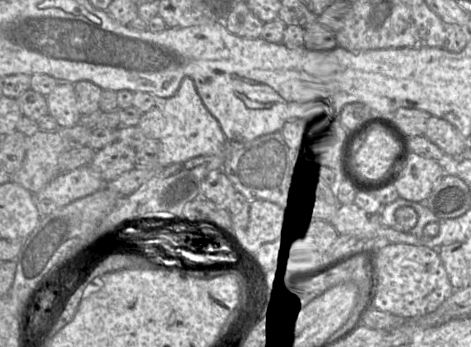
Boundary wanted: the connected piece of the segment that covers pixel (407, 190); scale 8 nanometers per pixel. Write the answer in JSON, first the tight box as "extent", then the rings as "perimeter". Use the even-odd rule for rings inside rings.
{"extent":[394,153,445,202],"perimeter":[[[410,153],[394,186],[400,198],[423,202],[436,181],[445,174],[437,161]]]}

